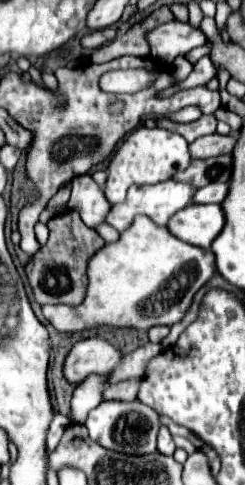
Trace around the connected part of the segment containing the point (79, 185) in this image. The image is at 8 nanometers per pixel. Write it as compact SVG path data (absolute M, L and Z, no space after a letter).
M90 175L76 177L72 181L72 195L68 201L68 209L78 211L82 221L88 227L104 223L104 215L110 211L110 203L104 197L104 191L92 181Z

